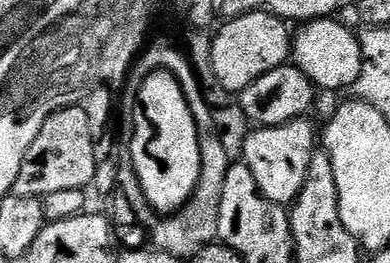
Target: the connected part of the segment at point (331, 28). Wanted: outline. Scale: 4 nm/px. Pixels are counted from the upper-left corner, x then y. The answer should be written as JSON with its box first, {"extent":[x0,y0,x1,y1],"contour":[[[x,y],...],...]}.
{"extent":[292,18,363,89],"contour":[[[320,18],[301,25],[292,40],[292,62],[317,89],[351,89],[363,68],[361,39],[337,19]]]}

